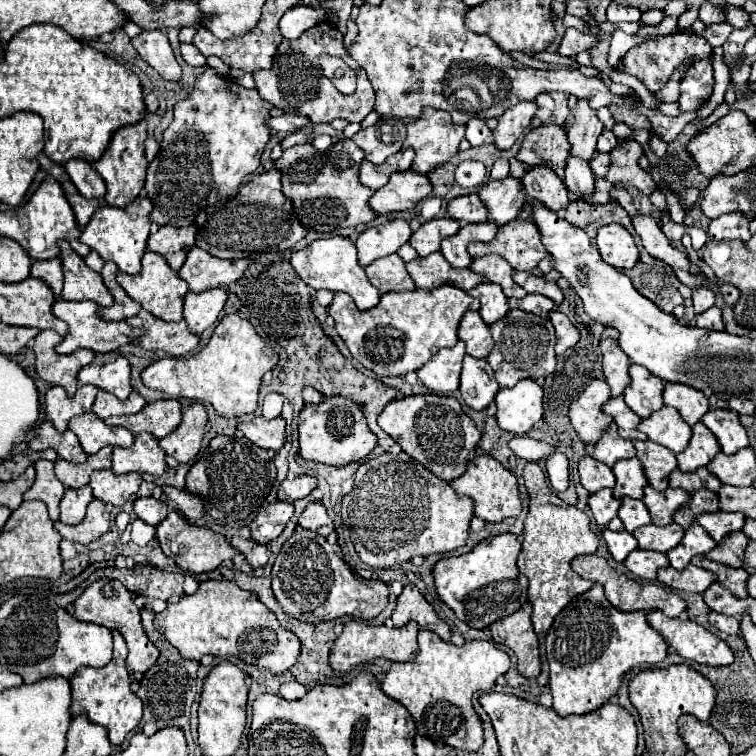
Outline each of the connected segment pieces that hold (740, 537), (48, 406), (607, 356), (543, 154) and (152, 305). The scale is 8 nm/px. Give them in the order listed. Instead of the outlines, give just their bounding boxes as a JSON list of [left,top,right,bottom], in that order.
[[706,531,748,567],[44,385,98,433],[600,339,630,397],[516,123,570,181],[116,251,188,321]]

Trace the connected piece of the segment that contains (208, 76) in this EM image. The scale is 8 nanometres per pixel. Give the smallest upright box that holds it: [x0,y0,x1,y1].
[146,67,270,227]

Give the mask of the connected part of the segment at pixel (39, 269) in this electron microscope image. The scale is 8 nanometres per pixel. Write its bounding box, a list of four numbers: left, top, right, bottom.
[30,259,62,299]

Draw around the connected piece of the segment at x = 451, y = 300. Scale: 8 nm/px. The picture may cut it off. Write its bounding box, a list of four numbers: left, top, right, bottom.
[328,285,480,375]

